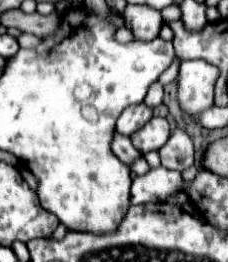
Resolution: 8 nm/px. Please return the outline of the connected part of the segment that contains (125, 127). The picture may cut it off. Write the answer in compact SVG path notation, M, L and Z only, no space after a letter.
M144 102L142 104L134 104L134 106L126 108L120 114L120 118L116 122L116 130L120 134L124 134L124 136L130 136L138 128L142 128L150 118L152 118L152 108L148 108Z

